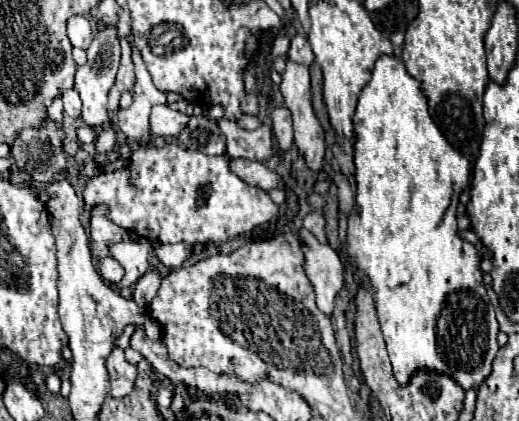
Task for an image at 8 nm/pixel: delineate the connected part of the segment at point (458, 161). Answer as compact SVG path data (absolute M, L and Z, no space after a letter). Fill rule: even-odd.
M382 55L372 71L372 79L364 85L360 99L358 99L358 107L354 113L354 125L356 125L356 143L354 143L354 163L356 163L356 205L352 207L352 213L348 215L348 235L346 235L346 249L350 259L356 263L358 267L358 275L360 275L360 285L362 279L368 283L370 291L374 293L374 307L376 307L376 315L380 321L380 329L386 341L386 349L392 361L392 369L394 369L394 377L396 381L406 387L406 383L412 379L414 373L426 369L426 371L434 371L438 375L450 375L464 391L478 387L486 375L490 375L492 371L492 361L496 357L496 351L500 349L496 343L496 335L498 335L498 321L494 315L494 307L486 295L484 283L482 283L482 273L480 273L480 257L474 245L470 245L468 241L460 239L456 235L458 227L456 225L440 225L444 219L444 213L448 211L452 197L458 195L454 191L458 191L456 187L466 187L468 185L468 175L470 175L470 165L468 159L464 155L460 155L458 151L454 151L450 147L450 143L444 139L444 135L438 131L438 127L434 125L430 113L428 113L428 103L420 91L420 83L408 75L404 61L400 57L388 57Z

